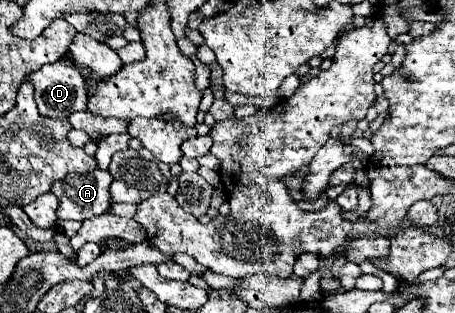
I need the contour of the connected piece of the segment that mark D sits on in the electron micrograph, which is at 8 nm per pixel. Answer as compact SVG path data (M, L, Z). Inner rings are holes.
M66 57L40 67L28 75L34 85L38 111L52 119L64 119L76 111L86 111L84 79L72 61Z

